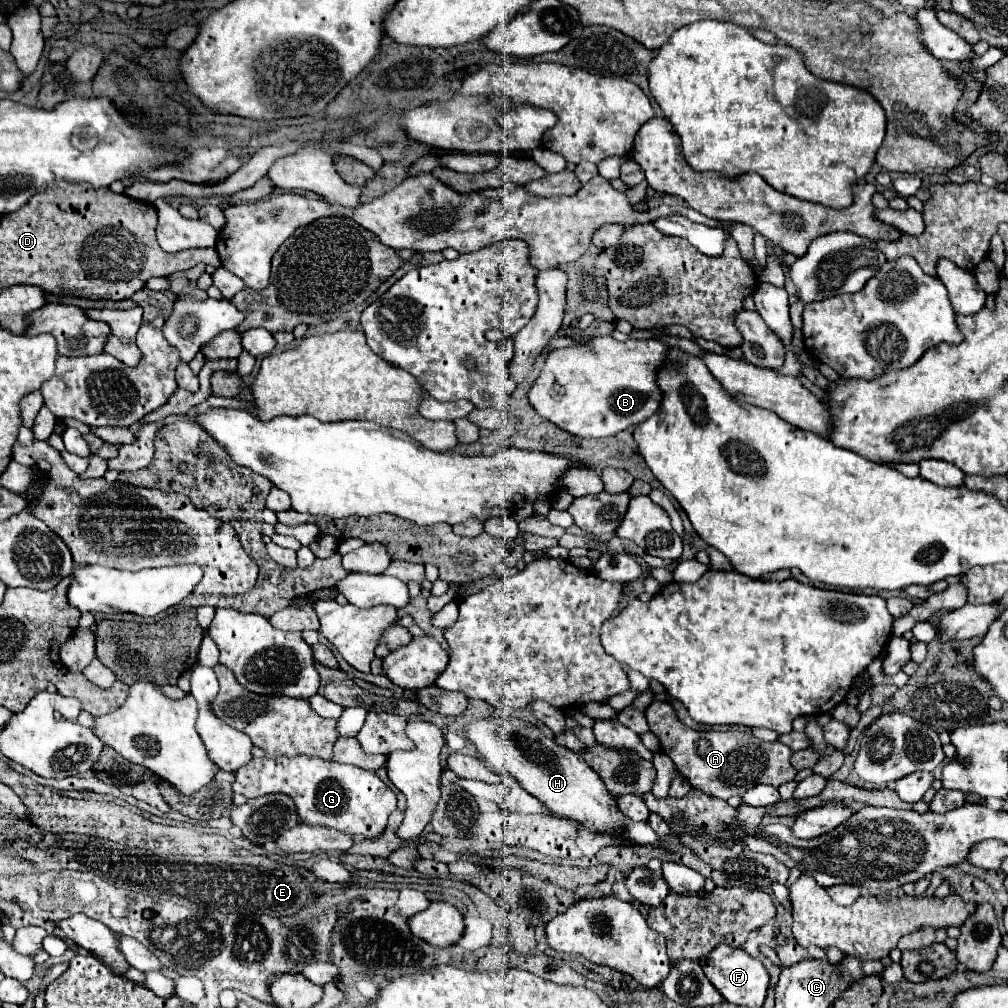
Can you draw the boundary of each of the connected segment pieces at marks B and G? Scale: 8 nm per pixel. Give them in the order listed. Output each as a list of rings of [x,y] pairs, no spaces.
[[[611,336],[549,352],[545,370],[529,388],[535,412],[581,438],[615,436],[647,420],[661,404],[657,370],[667,362],[669,346],[659,340],[617,342]]]
[[[309,756],[253,758],[237,770],[233,792],[243,794],[245,798],[287,794],[295,802],[301,824],[325,826],[365,840],[379,838],[387,828],[389,814],[397,808],[395,792],[383,784],[375,772],[367,772],[353,764],[339,764]]]

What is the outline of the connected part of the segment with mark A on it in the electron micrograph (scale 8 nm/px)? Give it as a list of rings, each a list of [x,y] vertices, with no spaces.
[[[651,702],[645,710],[649,730],[659,738],[661,750],[673,760],[675,768],[689,780],[689,784],[711,798],[729,800],[731,796],[743,796],[757,784],[769,784],[779,788],[791,782],[797,770],[791,766],[791,748],[781,742],[759,742],[753,734],[741,730],[729,732],[697,732],[677,720],[675,710],[667,702]]]

